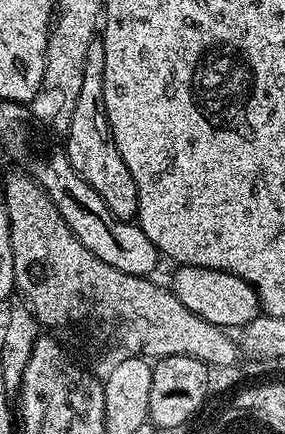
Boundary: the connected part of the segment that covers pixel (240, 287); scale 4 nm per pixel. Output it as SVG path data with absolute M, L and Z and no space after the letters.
M185 267L175 268L172 275L170 290L172 294L190 309L202 321L210 321L210 325L225 329L243 329L247 323L254 321L262 313L258 293L242 277L234 277L234 273L226 273L209 267Z

